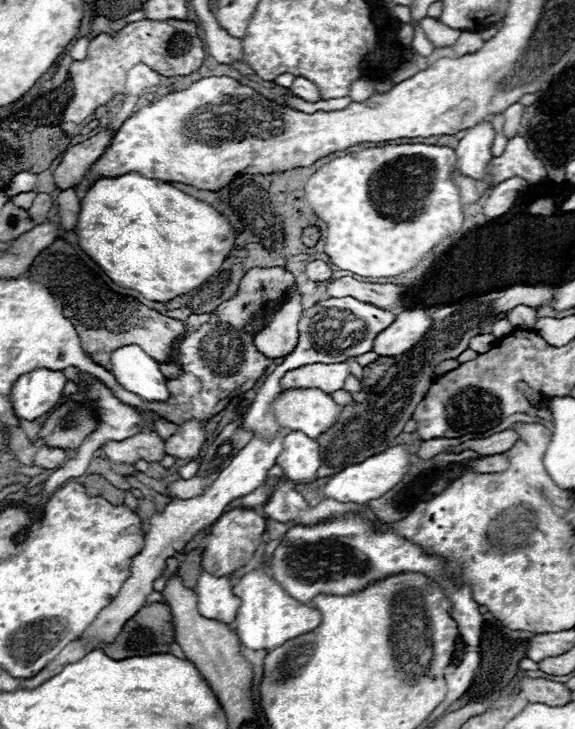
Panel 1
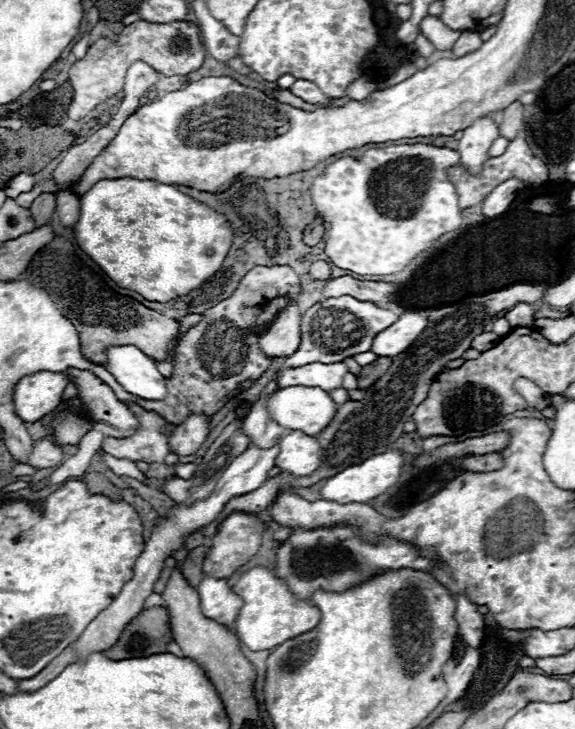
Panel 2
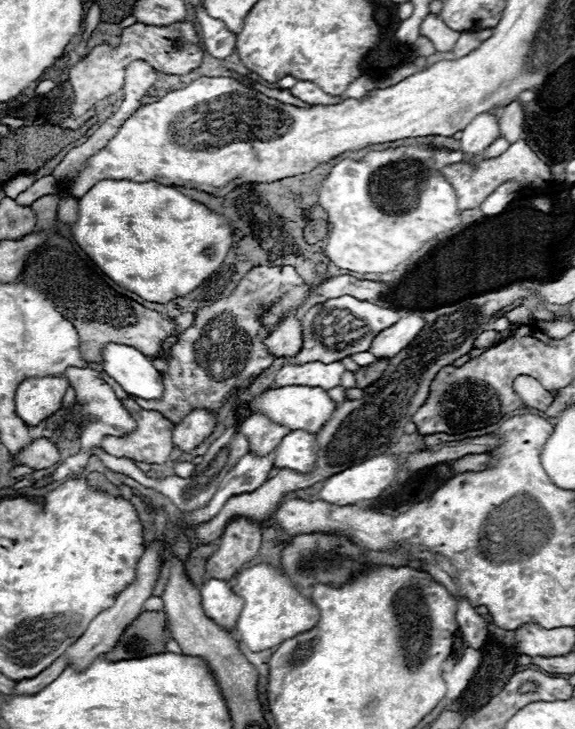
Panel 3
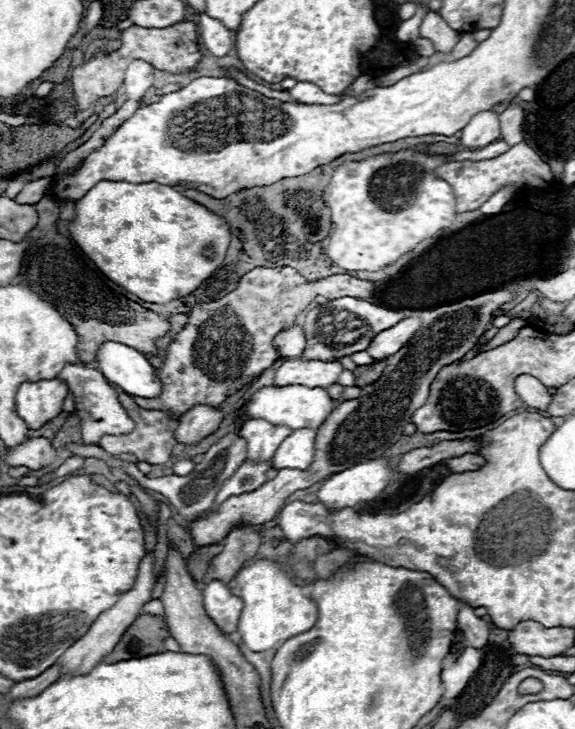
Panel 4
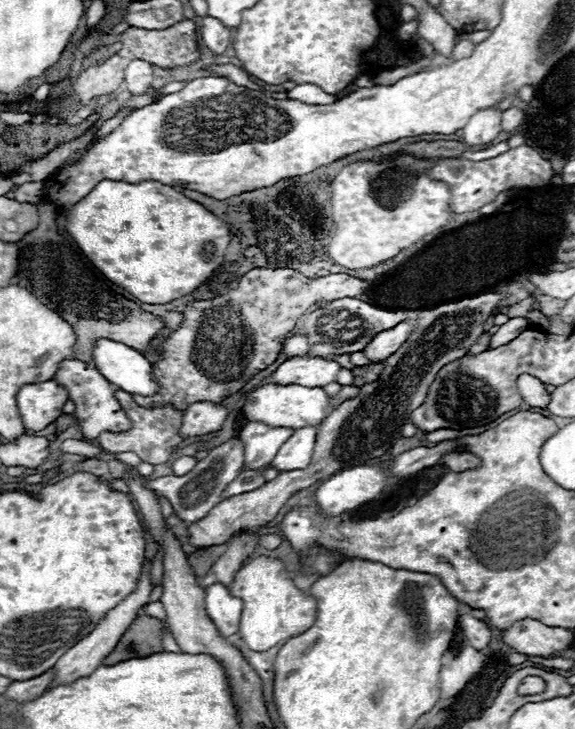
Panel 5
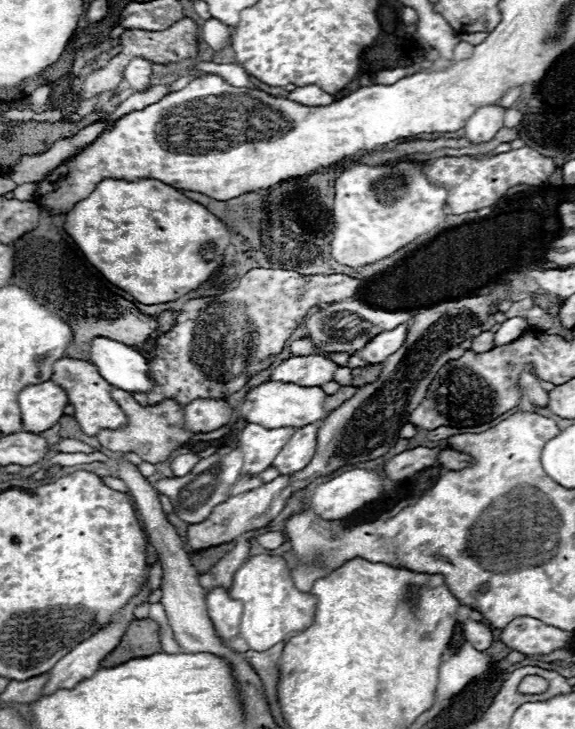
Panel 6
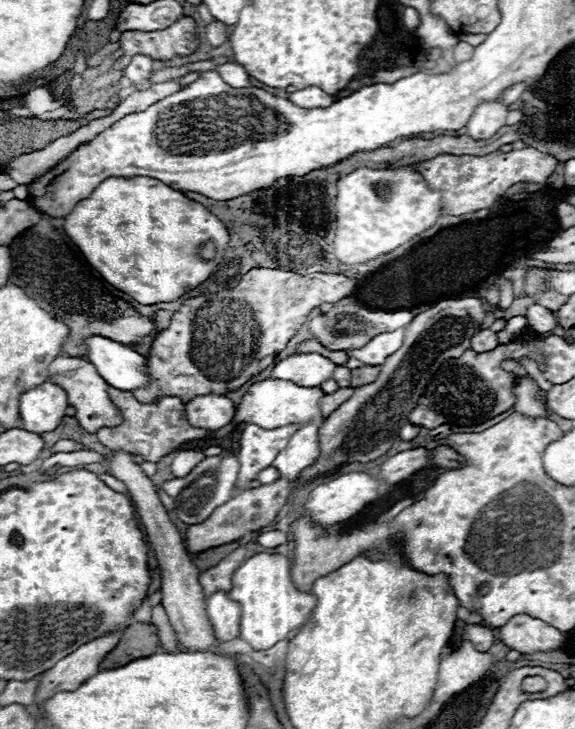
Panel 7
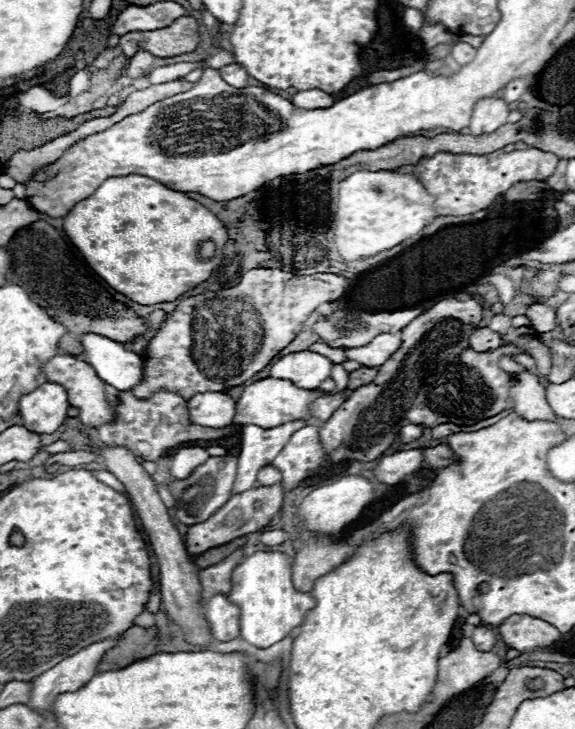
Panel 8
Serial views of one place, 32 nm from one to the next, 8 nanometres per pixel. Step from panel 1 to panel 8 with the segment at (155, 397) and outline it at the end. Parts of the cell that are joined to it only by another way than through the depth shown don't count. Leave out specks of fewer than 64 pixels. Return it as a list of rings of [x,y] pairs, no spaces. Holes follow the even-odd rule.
[[[88,332],[80,338],[84,356],[100,380],[114,386],[116,390],[132,390],[140,382],[140,376],[144,372],[142,356],[126,350],[120,342],[114,342],[106,336]]]

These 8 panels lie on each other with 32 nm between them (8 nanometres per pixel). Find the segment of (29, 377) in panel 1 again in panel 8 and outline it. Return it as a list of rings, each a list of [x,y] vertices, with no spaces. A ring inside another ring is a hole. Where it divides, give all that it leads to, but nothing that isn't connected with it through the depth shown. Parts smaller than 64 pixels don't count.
[[[46,382],[20,398],[18,408],[22,414],[22,426],[36,434],[52,434],[68,418],[68,406],[66,388]]]

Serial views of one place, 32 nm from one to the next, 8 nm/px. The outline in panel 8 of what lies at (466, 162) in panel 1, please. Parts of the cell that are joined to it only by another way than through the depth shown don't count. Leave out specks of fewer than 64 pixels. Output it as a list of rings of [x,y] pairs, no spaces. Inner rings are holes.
[[[494,96],[494,98],[480,98],[474,106],[472,118],[470,118],[470,134],[480,136],[494,132],[496,128],[506,124],[510,106],[504,102],[504,98]]]

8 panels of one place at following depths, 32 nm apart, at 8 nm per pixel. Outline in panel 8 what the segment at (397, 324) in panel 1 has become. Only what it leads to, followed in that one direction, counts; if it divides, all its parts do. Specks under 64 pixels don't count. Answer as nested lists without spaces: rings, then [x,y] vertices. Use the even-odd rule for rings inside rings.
[[[394,332],[394,334],[378,334],[366,346],[348,348],[346,350],[346,358],[348,360],[356,360],[362,366],[376,368],[376,366],[384,364],[384,360],[388,360],[400,348],[400,344],[402,344],[400,342],[400,332]]]

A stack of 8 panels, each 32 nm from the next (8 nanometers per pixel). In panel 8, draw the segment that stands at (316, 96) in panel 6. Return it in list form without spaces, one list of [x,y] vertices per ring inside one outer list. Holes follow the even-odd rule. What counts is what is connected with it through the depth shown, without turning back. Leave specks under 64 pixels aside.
[[[300,90],[292,98],[292,102],[304,110],[318,110],[318,108],[330,108],[336,100],[332,98],[332,94],[326,94],[322,90]]]

